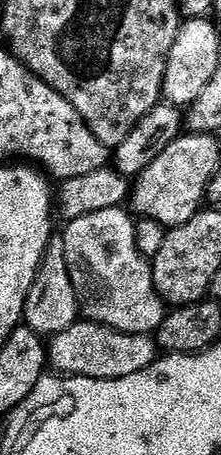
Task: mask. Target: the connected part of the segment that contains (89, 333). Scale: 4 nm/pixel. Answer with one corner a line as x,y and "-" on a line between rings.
76,321
49,339
49,363
61,375
84,375
90,379
133,377
133,373
149,369
160,355
161,348
151,335
130,335
90,321

